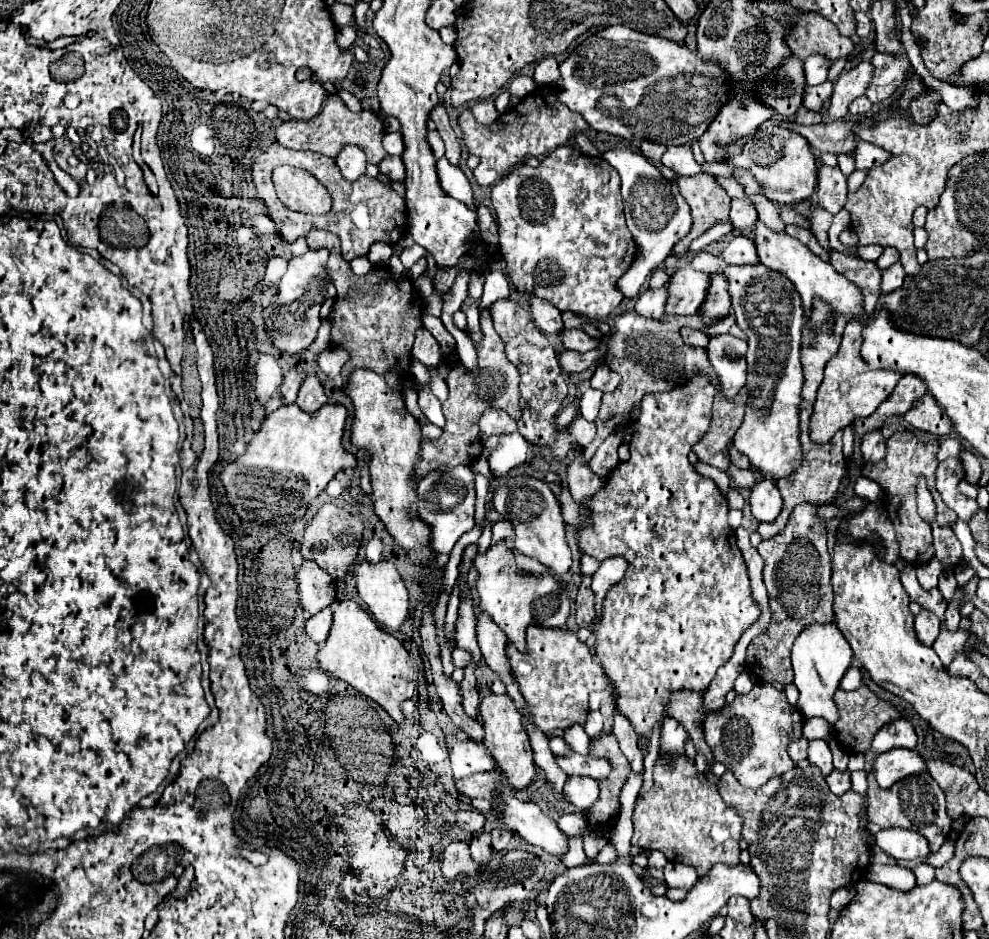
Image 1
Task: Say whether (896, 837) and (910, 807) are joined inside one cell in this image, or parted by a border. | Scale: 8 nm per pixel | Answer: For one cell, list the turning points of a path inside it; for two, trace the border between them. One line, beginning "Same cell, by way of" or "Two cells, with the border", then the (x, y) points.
Two cells, with the border (881, 829), (903, 828), (906, 830), (913, 830), (914, 832), (919, 832), (928, 841), (931, 853)

